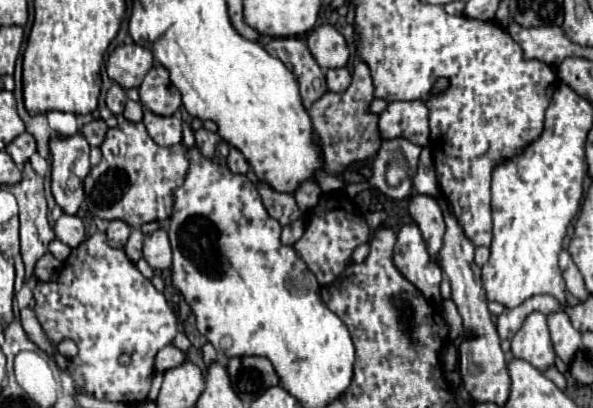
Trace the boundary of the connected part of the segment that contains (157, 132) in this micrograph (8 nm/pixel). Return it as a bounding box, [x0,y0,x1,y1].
[142,109,182,145]

